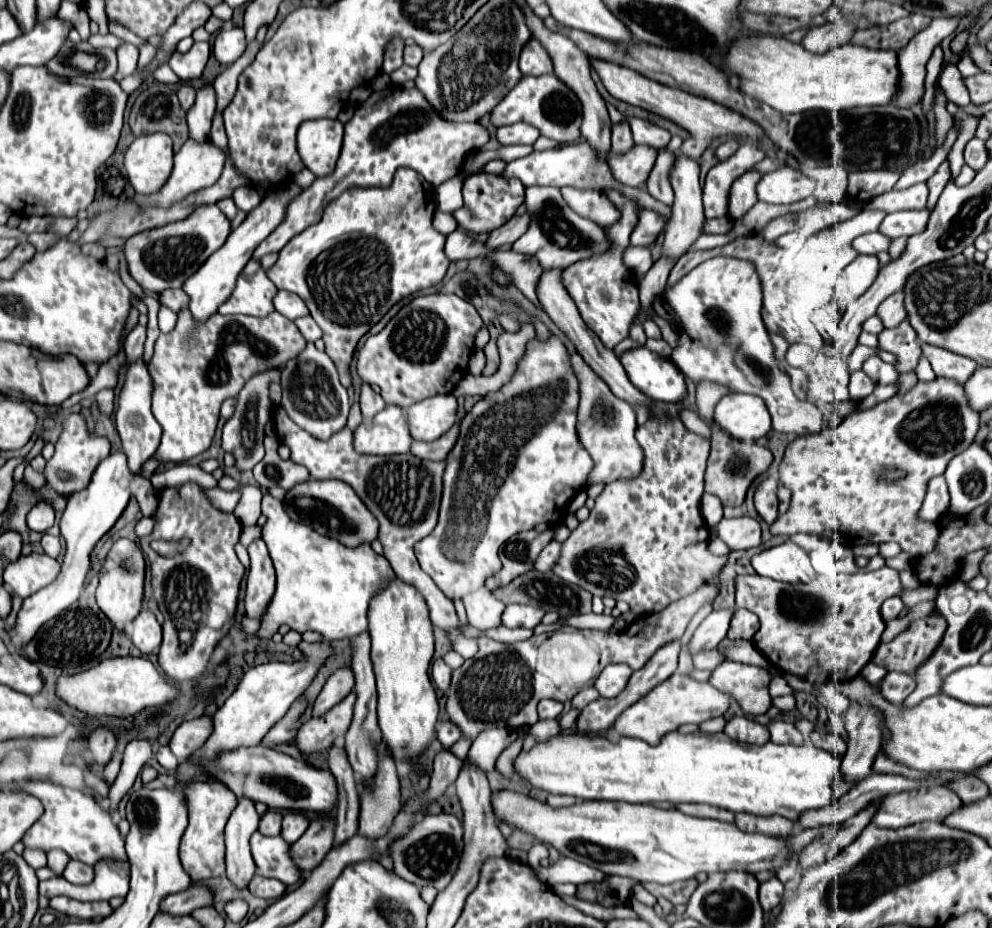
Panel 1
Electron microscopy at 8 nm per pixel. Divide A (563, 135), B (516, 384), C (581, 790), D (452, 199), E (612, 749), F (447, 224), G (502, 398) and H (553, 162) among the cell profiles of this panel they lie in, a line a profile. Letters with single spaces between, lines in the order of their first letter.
A
B G
C E
D
F
H

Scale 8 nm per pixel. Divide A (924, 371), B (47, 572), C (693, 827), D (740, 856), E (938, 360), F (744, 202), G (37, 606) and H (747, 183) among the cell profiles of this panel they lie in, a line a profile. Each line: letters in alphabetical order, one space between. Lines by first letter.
A
B
C D
E
F H
G

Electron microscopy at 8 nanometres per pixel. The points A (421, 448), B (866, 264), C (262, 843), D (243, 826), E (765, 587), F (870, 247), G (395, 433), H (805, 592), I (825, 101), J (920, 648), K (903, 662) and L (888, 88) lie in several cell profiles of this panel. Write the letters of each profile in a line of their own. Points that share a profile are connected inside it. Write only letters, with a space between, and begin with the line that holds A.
A
B
C
D
E H
F
G
I L
J K

